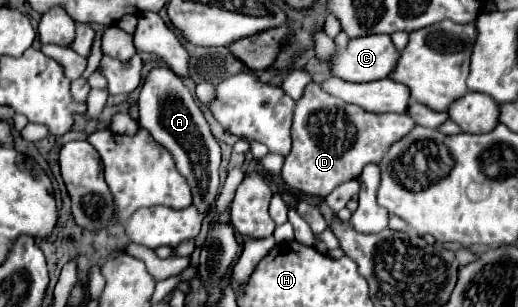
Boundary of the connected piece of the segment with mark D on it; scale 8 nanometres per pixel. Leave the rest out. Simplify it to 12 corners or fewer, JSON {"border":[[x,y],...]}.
{"border":[[306,88],[288,188],[326,198],[414,128]]}

